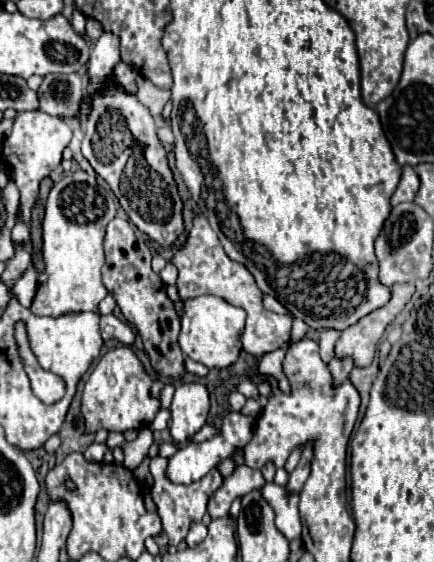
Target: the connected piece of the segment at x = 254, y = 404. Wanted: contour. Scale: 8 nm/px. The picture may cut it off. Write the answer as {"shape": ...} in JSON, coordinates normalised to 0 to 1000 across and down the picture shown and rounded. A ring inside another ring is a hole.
{"shape":[[[594,703],[590,710],[571,710],[571,714],[567,714],[567,724],[558,728],[558,735],[590,742],[590,735],[599,735],[599,728],[604,728],[608,721],[613,721],[613,706]]]}

